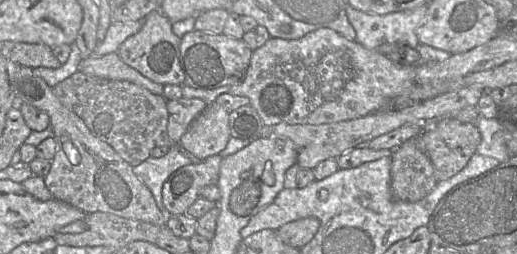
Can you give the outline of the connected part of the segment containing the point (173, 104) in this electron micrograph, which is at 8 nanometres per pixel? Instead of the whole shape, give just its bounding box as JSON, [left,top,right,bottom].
[167,98,207,145]

